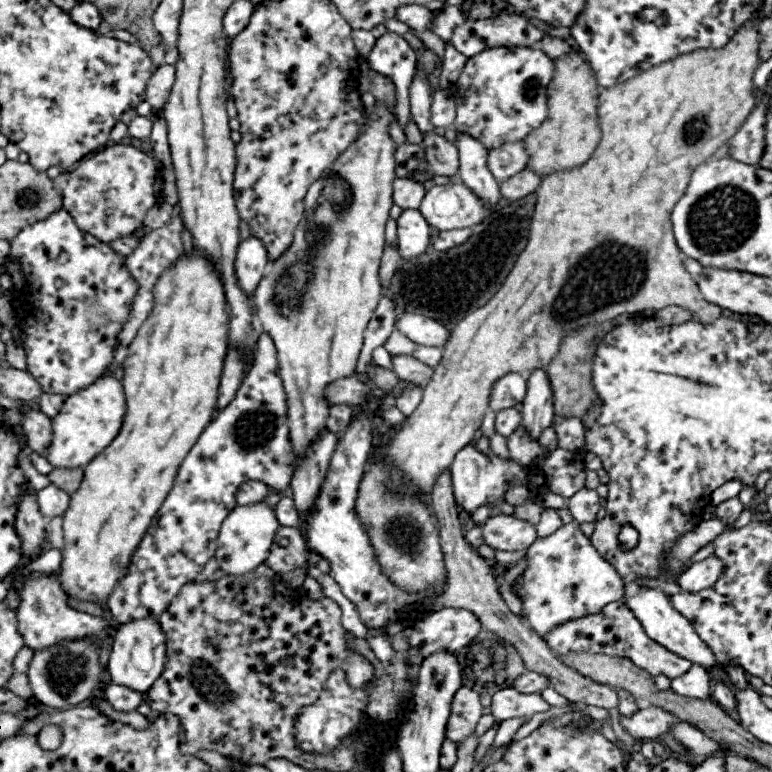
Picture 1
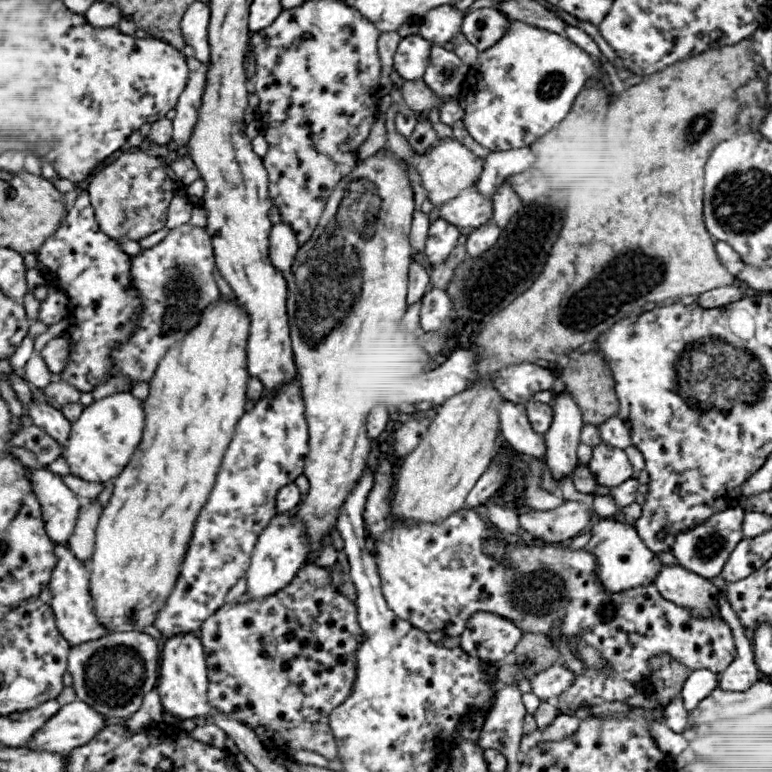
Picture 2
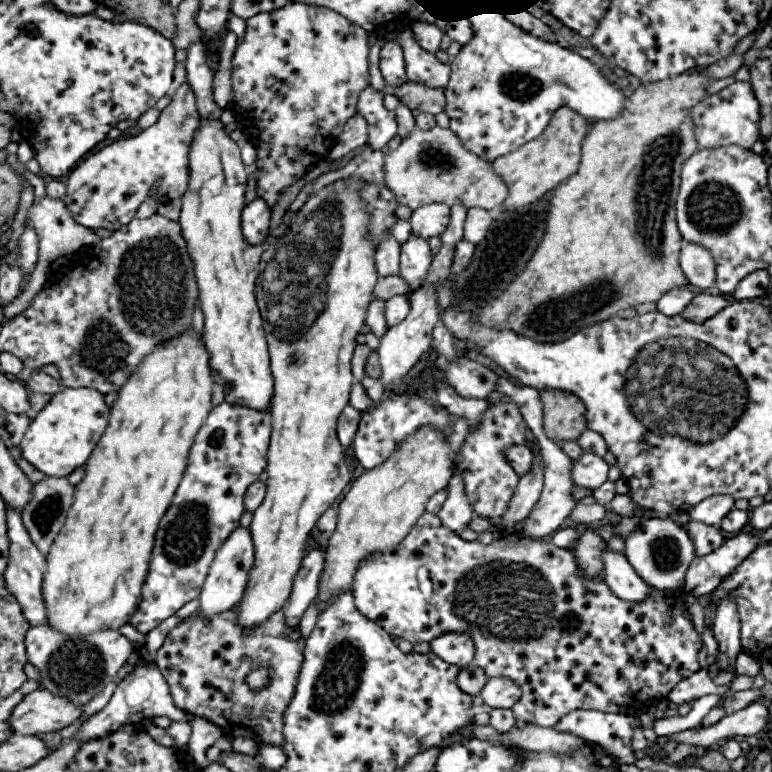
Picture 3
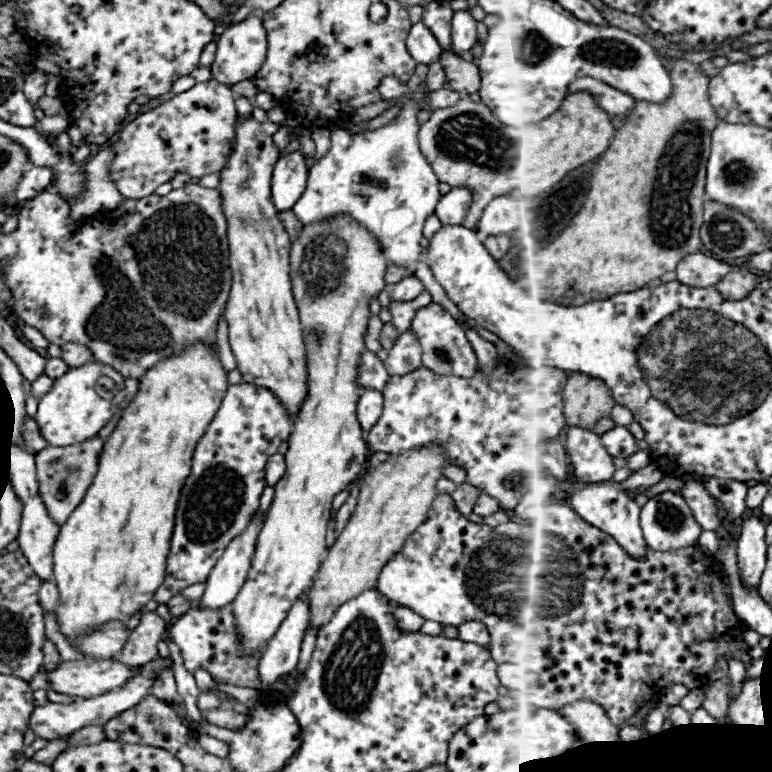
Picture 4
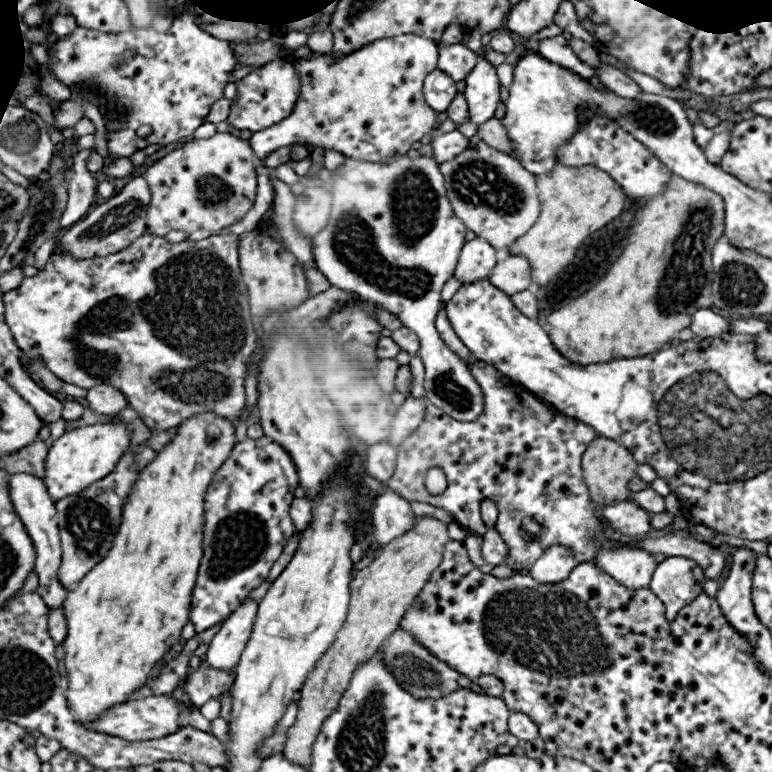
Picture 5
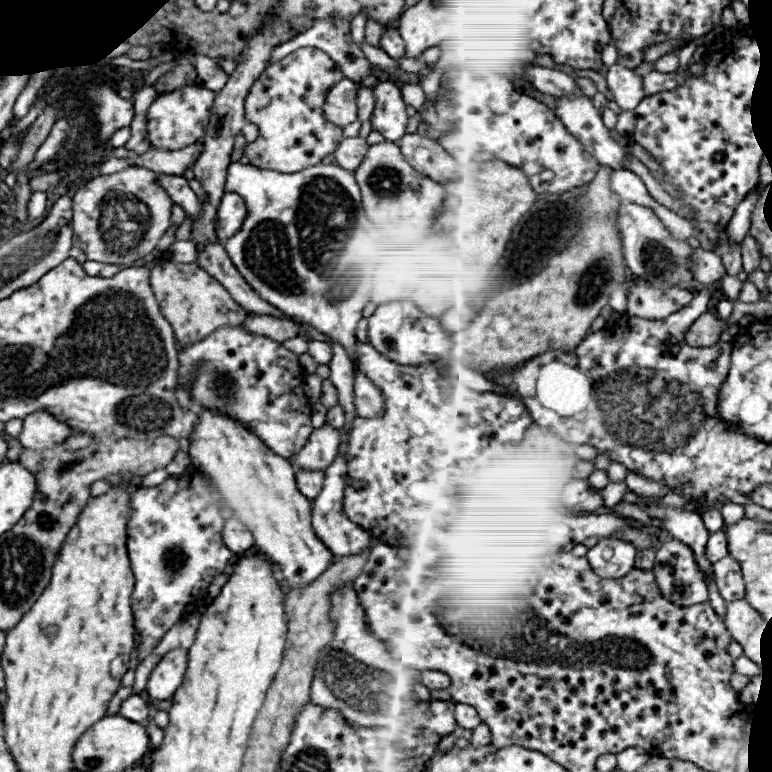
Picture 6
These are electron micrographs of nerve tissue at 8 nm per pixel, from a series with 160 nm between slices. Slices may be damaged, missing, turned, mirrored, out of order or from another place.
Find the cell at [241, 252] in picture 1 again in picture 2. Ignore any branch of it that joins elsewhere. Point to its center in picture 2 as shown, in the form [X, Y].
[284, 248]

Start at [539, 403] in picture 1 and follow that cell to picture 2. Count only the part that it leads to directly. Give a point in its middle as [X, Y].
[562, 441]

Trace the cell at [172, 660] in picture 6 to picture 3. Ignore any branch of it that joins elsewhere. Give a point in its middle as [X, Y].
[224, 590]

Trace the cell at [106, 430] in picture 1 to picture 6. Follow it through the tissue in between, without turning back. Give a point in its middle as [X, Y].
[0, 499]

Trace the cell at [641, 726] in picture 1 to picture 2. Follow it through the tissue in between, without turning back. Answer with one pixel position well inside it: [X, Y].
[719, 705]

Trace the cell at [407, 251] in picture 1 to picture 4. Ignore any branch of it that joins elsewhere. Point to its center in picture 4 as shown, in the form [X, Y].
[719, 385]

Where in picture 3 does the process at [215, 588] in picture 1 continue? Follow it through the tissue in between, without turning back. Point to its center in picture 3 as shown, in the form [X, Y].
[207, 659]

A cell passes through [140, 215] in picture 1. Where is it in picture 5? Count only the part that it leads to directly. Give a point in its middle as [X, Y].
[210, 184]

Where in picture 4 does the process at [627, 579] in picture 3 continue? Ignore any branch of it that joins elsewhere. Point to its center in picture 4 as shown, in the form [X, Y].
[604, 507]

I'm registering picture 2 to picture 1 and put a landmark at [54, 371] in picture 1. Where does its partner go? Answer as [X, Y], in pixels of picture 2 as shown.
[86, 380]

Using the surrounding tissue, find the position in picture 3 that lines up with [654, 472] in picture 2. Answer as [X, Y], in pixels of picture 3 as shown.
[619, 482]

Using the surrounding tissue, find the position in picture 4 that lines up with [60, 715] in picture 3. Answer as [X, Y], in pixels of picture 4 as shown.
[76, 685]

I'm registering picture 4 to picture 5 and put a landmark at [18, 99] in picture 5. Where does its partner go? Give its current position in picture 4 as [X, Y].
[1, 55]

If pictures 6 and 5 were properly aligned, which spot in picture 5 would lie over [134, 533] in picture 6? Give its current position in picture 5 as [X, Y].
[203, 507]

